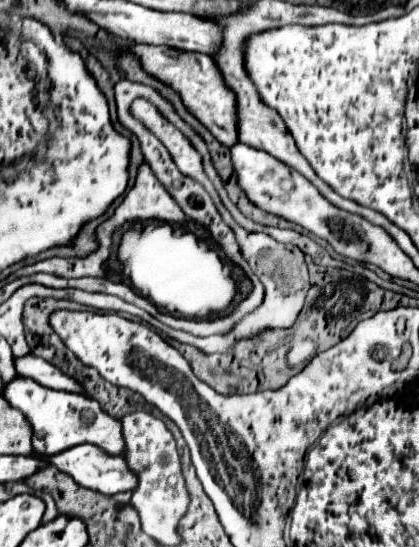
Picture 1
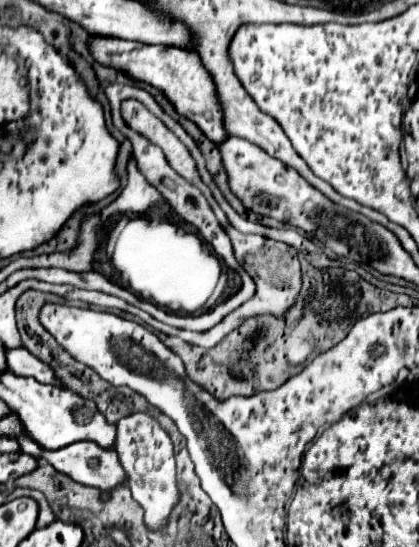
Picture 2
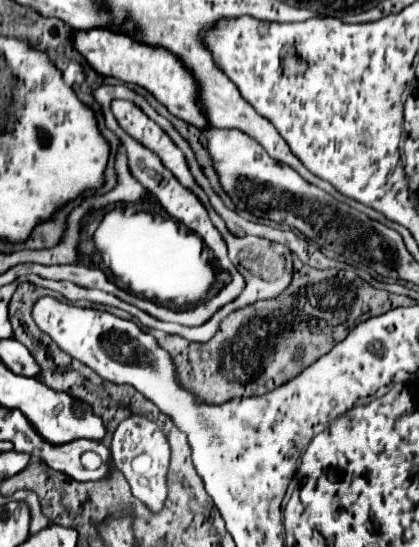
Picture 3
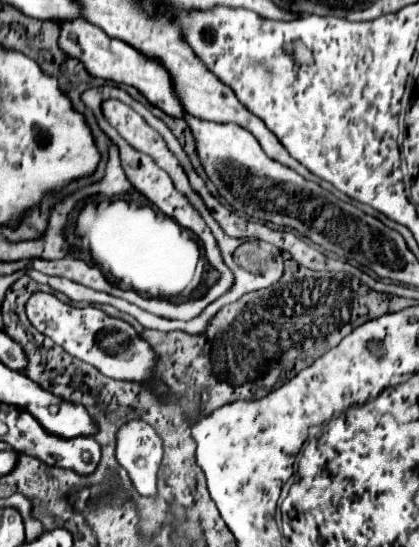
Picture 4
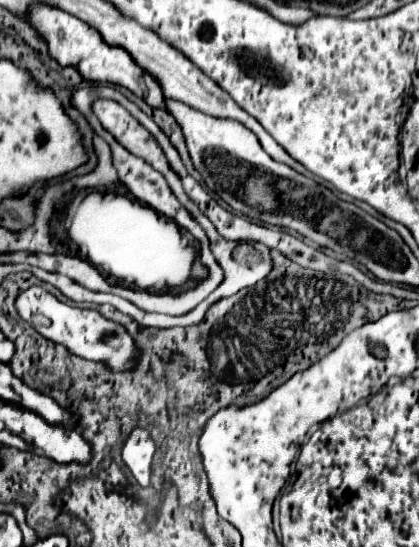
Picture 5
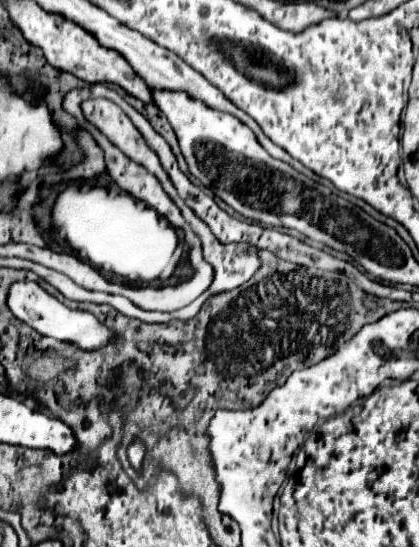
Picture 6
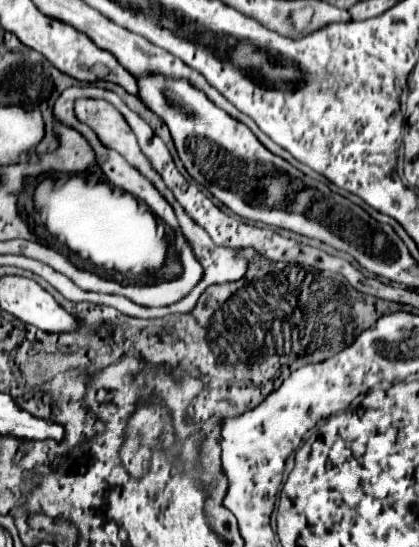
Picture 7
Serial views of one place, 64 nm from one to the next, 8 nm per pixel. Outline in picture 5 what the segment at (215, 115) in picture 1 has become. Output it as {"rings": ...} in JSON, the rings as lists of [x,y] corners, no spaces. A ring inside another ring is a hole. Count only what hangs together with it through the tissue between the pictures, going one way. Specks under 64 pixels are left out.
{"rings":[[[32,6],[28,10],[28,14],[24,16],[48,42],[48,50],[50,56],[58,60],[60,66],[78,66],[80,74],[86,80],[94,80],[94,82],[112,82],[118,86],[124,86],[128,90],[132,90],[136,96],[144,98],[152,108],[160,108],[166,110],[164,104],[164,94],[160,92],[160,86],[156,84],[156,80],[152,80],[152,76],[148,76],[138,64],[136,60],[132,60],[132,56],[128,56],[128,52],[124,52],[124,48],[116,48],[104,42],[104,38],[100,36],[100,32],[96,32],[96,28],[92,28],[90,24],[84,24],[82,20],[76,20],[74,16],[68,16],[68,12],[60,12],[58,8],[42,8],[42,6]]]}

